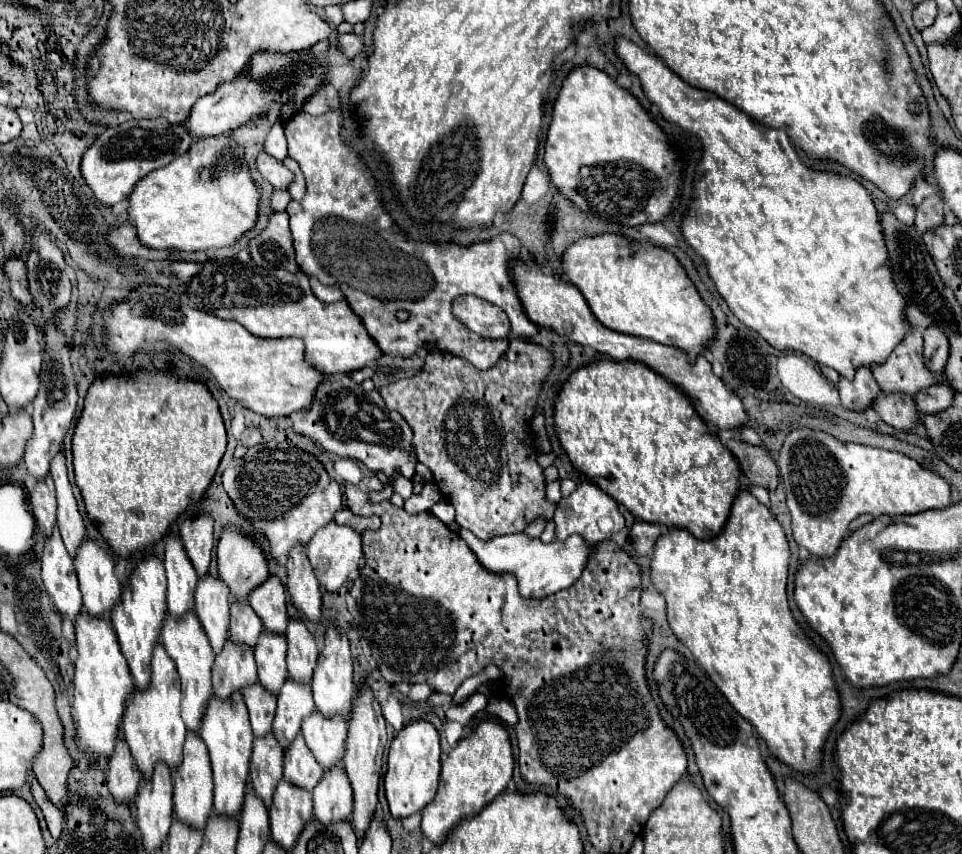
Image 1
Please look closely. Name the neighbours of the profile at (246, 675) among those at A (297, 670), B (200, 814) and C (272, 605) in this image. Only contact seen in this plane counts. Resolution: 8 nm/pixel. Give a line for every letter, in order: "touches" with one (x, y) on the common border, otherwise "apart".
A: apart
B: apart
C: apart

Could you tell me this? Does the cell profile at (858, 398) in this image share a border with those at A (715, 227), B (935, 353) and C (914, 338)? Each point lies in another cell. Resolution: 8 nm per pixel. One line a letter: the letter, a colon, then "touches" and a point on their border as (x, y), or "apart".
A: touches (855, 373)
B: apart
C: touches (876, 381)

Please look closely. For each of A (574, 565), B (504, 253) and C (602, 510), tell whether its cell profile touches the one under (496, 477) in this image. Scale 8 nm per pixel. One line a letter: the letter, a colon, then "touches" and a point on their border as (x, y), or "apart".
A: touches (491, 537)
B: touches (467, 359)
C: touches (554, 511)

